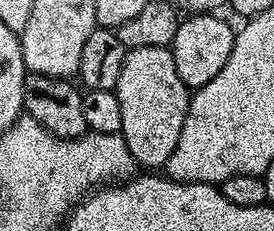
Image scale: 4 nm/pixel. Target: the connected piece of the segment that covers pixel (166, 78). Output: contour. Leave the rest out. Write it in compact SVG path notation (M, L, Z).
M138 47L127 50L122 63L122 75L118 75L115 90L122 107L122 127L119 136L130 147L130 155L137 166L167 166L174 147L182 135L186 123L190 90L182 83L178 67L174 67L171 48Z

